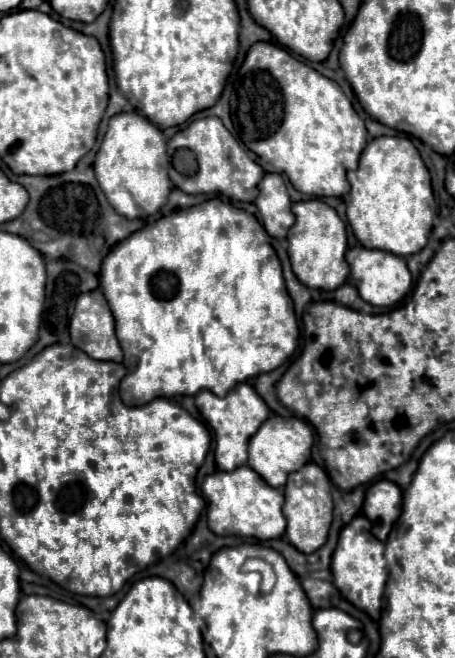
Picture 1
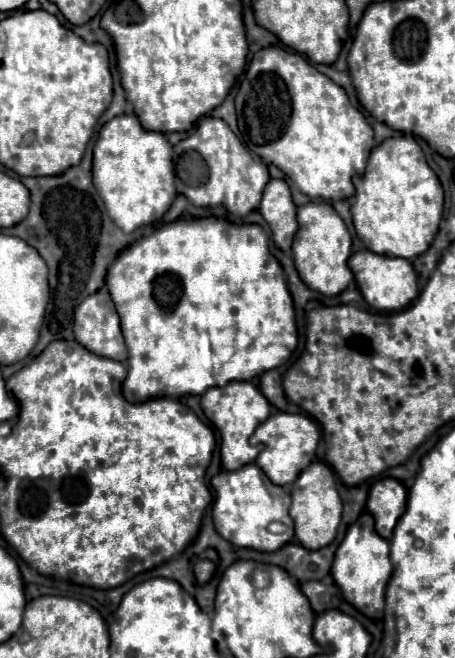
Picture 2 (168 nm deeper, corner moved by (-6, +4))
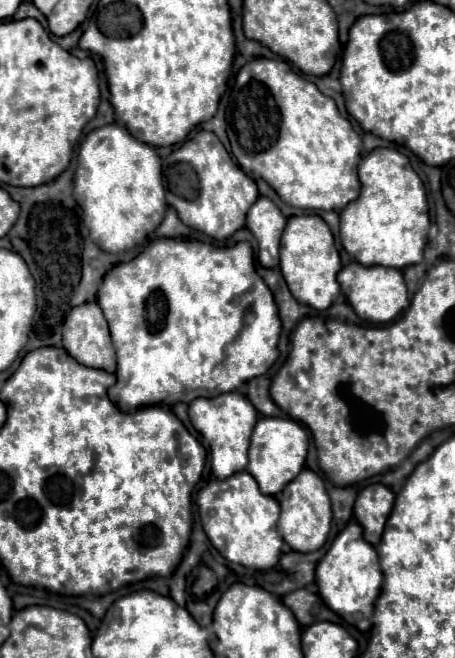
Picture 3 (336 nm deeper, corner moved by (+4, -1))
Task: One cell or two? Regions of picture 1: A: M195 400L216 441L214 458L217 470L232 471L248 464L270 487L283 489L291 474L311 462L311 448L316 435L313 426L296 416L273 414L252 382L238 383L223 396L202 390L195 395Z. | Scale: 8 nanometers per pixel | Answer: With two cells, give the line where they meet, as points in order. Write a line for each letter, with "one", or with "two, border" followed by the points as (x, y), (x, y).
A: two, border (272, 413), (249, 439), (247, 463)

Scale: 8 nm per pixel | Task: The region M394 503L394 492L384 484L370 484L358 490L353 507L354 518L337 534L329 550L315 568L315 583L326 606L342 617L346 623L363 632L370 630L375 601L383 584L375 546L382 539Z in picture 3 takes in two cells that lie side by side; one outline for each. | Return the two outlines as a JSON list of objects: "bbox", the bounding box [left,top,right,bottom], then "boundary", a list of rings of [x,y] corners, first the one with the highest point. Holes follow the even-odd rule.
[{"bbox":[353,484,394,547],"boundary":[[[370,484],[364,489],[358,490],[353,507],[353,517],[363,528],[363,540],[373,544],[374,547],[378,545],[382,539],[385,524],[391,512],[393,512],[394,503],[394,492],[384,484]]]},{"bbox":[315,518,383,632],"boundary":[[[353,518],[337,534],[329,550],[315,568],[315,583],[326,606],[342,617],[346,623],[363,632],[370,630],[375,601],[383,584],[378,560],[377,550],[373,544],[363,540],[363,528]]]}]

